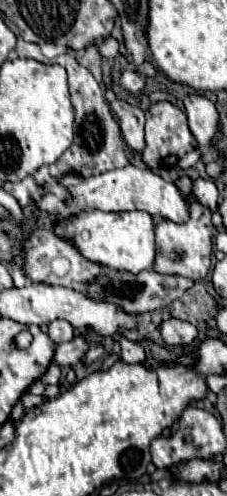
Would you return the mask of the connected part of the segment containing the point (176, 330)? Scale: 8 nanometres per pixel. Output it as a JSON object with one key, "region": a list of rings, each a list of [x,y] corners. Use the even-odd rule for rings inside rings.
{"region":[[[169,319],[163,321],[159,327],[163,341],[171,347],[191,347],[197,341],[197,329],[191,323],[179,321],[179,319]]]}

